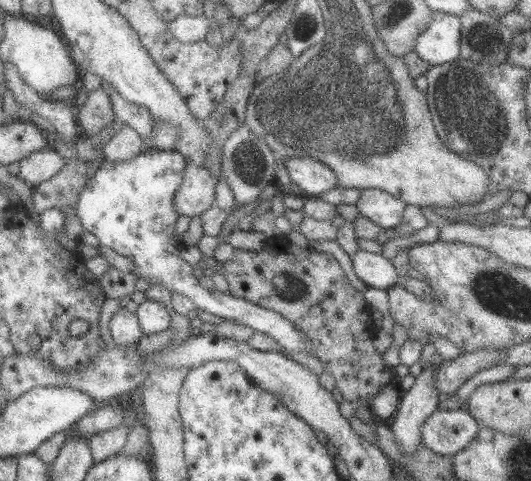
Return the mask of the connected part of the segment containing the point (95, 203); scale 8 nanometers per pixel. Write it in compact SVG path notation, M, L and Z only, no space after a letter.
M160 147L147 149L123 162L103 160L97 171L77 192L74 214L81 227L97 238L99 246L109 247L115 253L133 261L135 268L130 271L138 278L147 279L150 287L159 285L171 293L180 293L183 297L188 297L197 310L235 320L255 332L265 333L285 350L311 353L303 332L278 313L253 305L246 299L233 297L229 293L202 287L197 282L198 278L193 275L195 266L179 256L181 246L171 245L178 217L173 196L182 182L186 161L173 149Z

